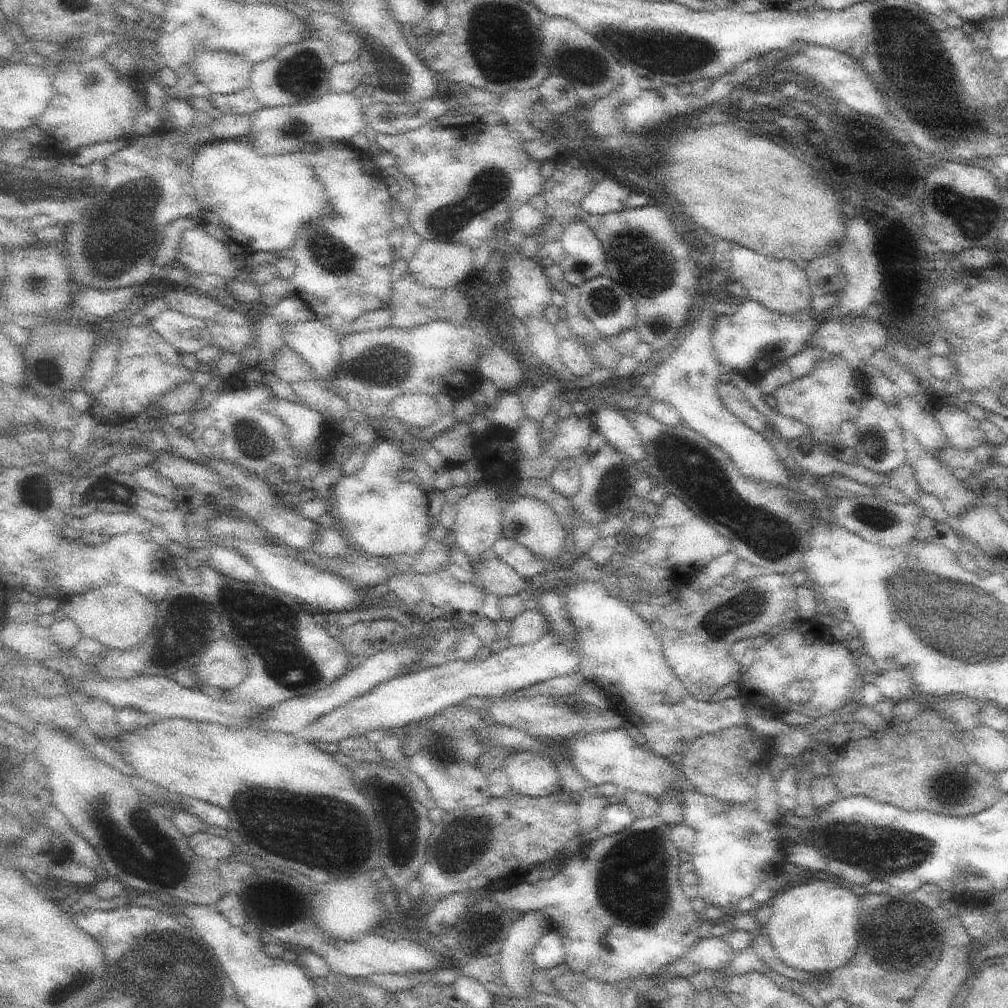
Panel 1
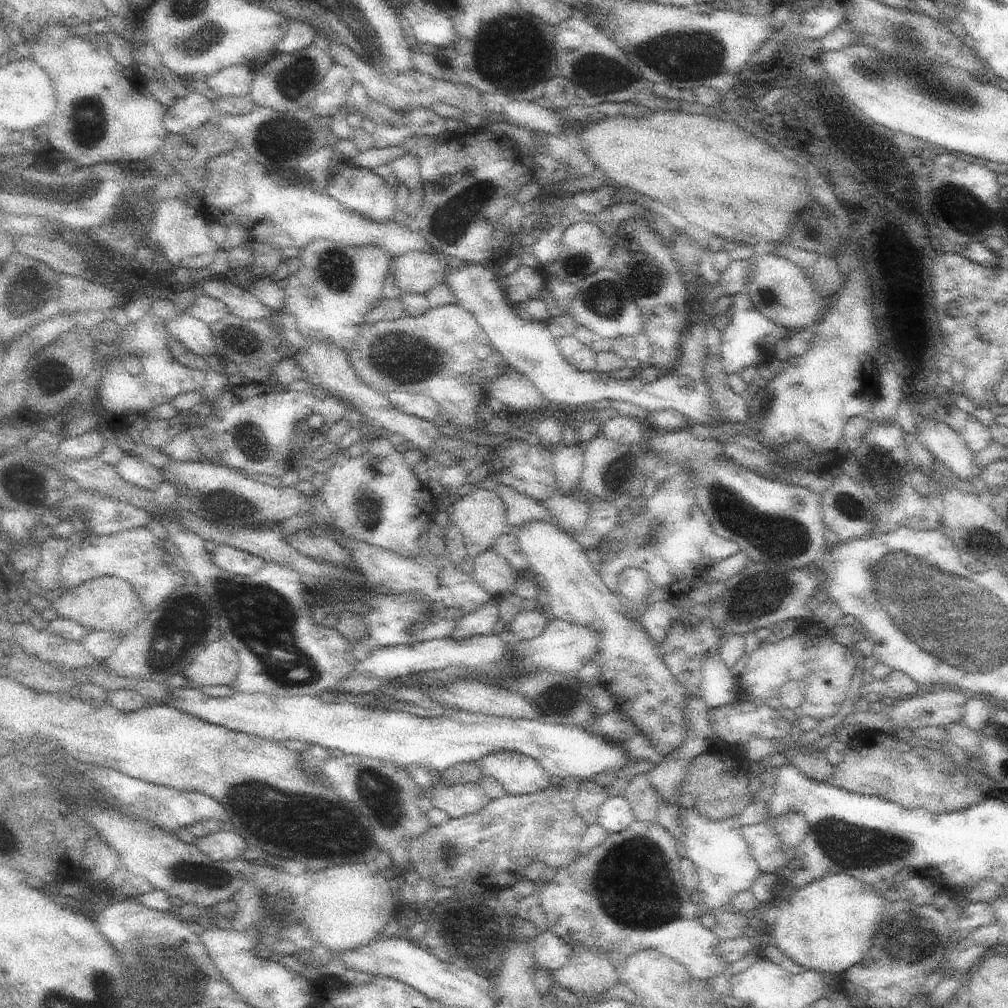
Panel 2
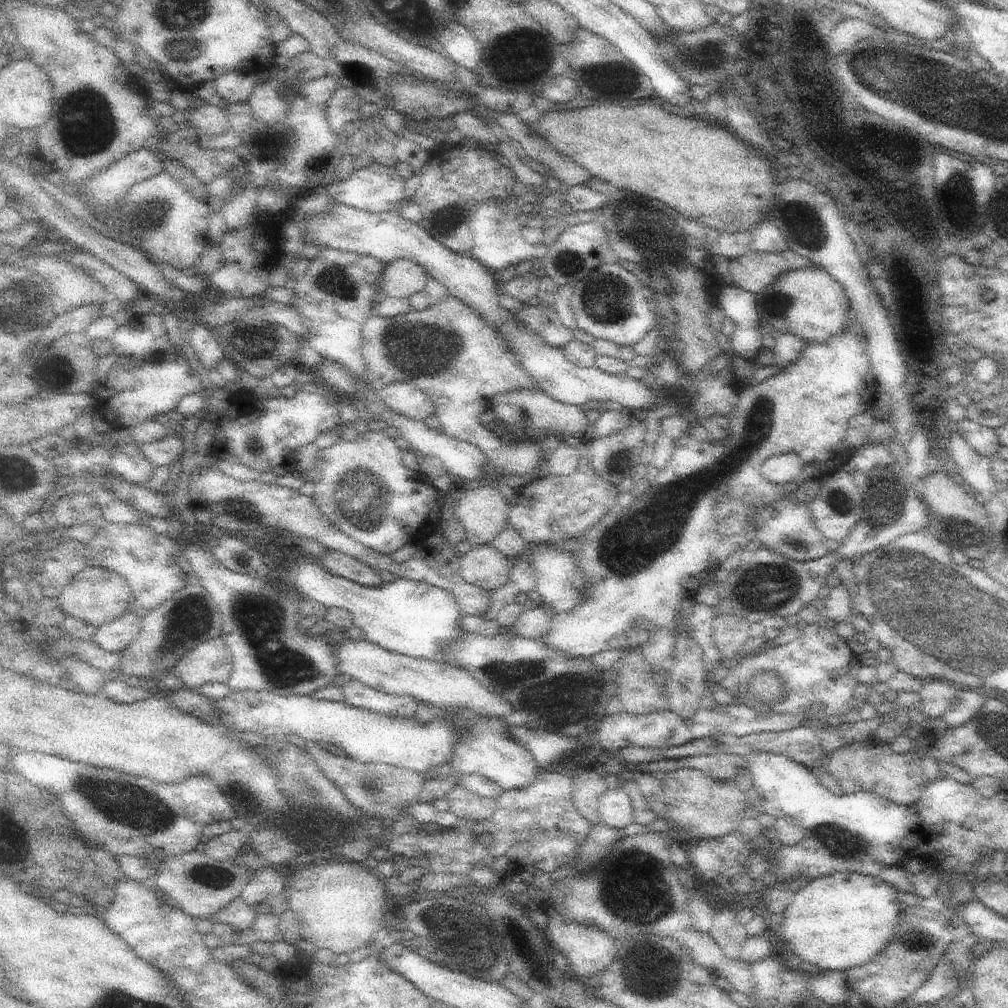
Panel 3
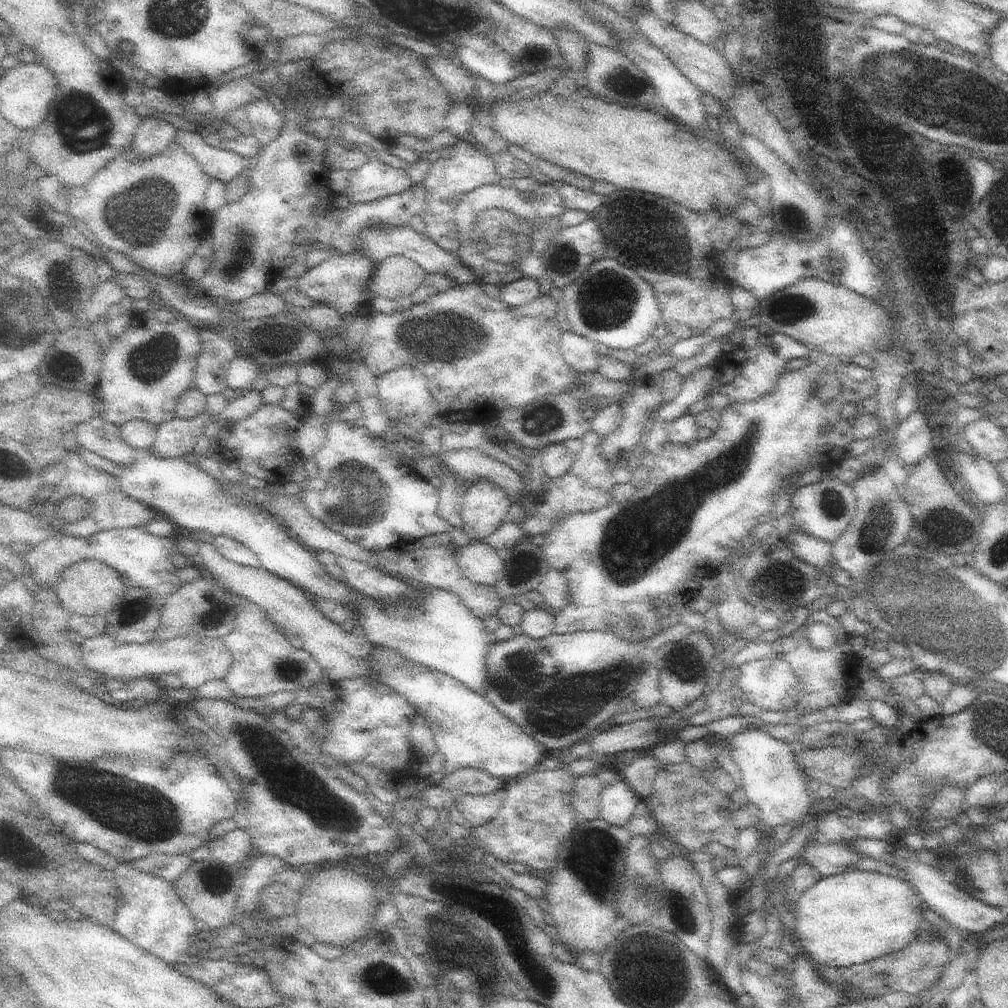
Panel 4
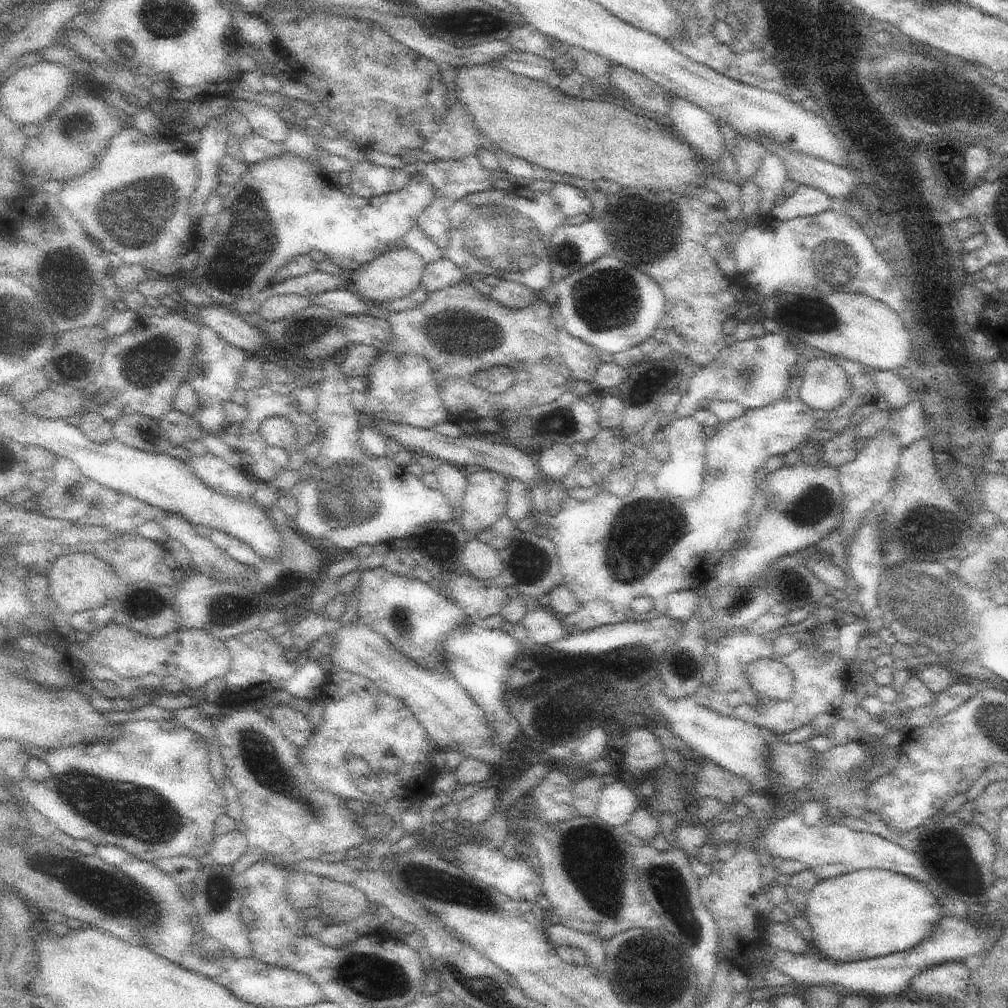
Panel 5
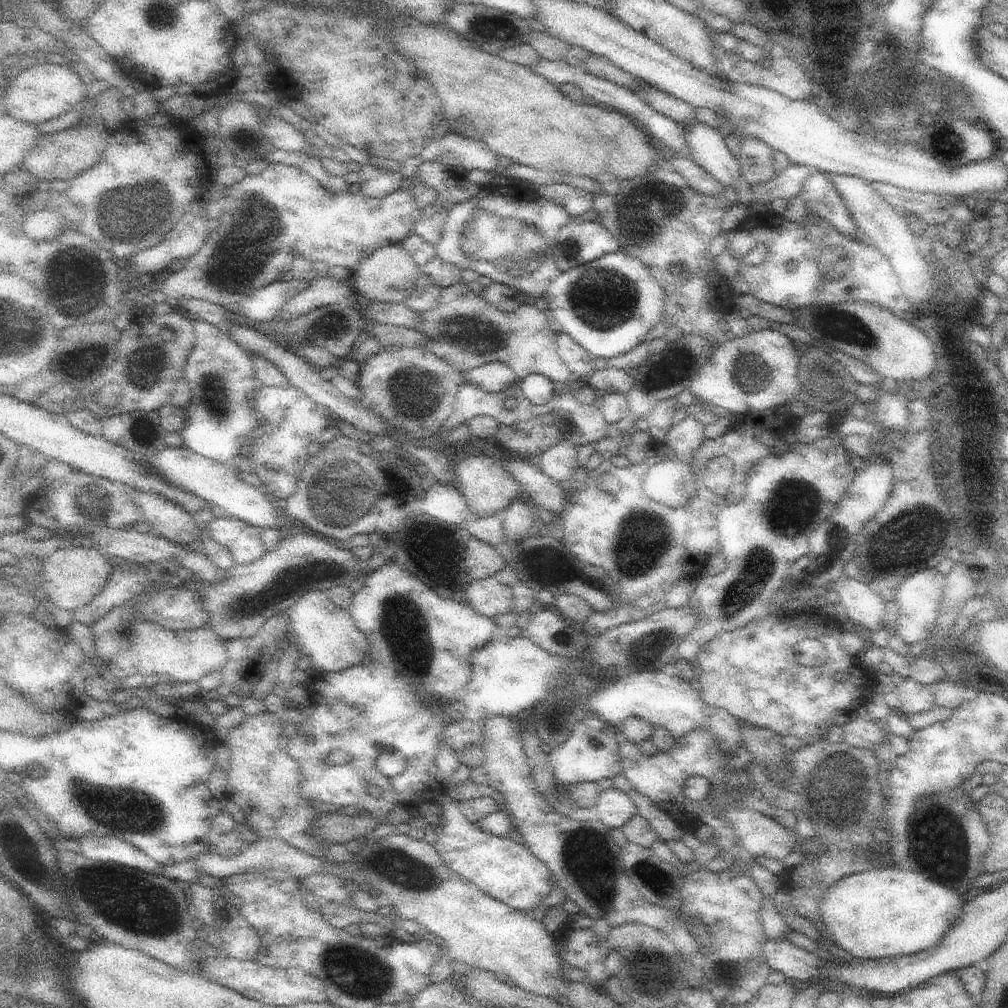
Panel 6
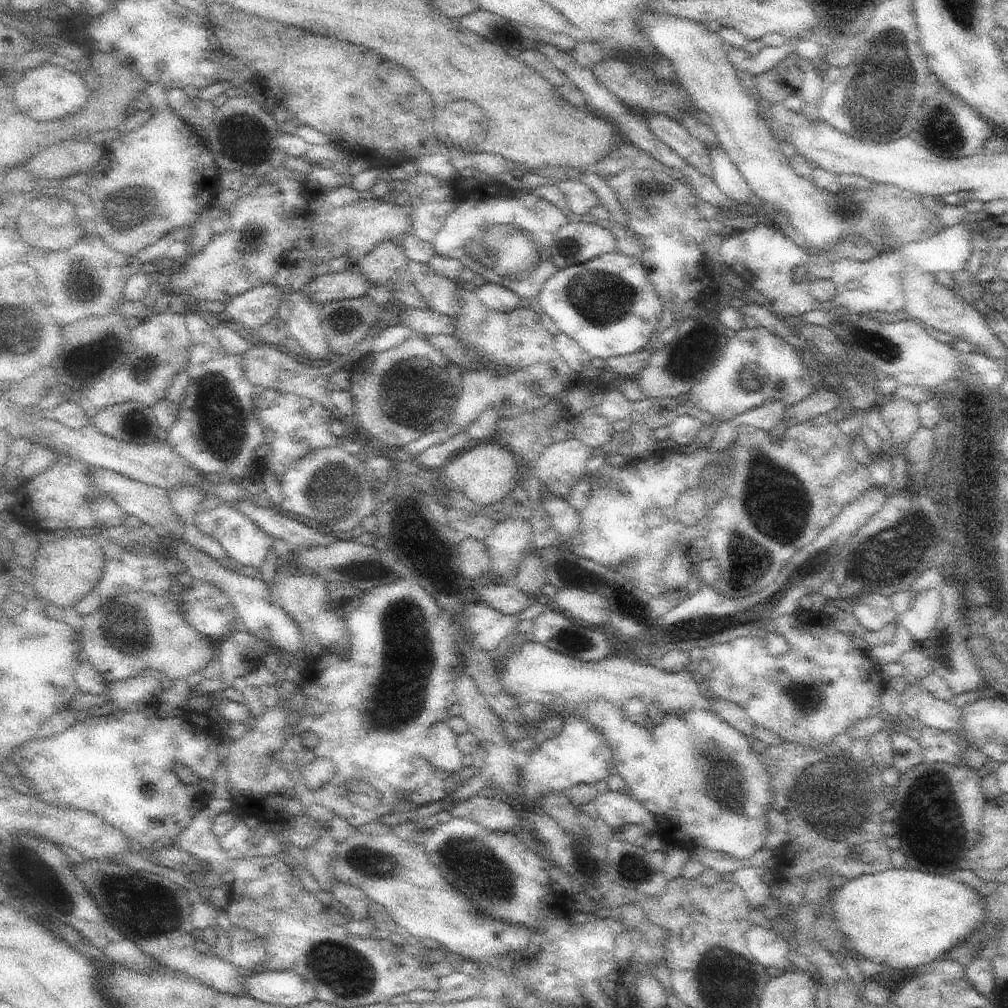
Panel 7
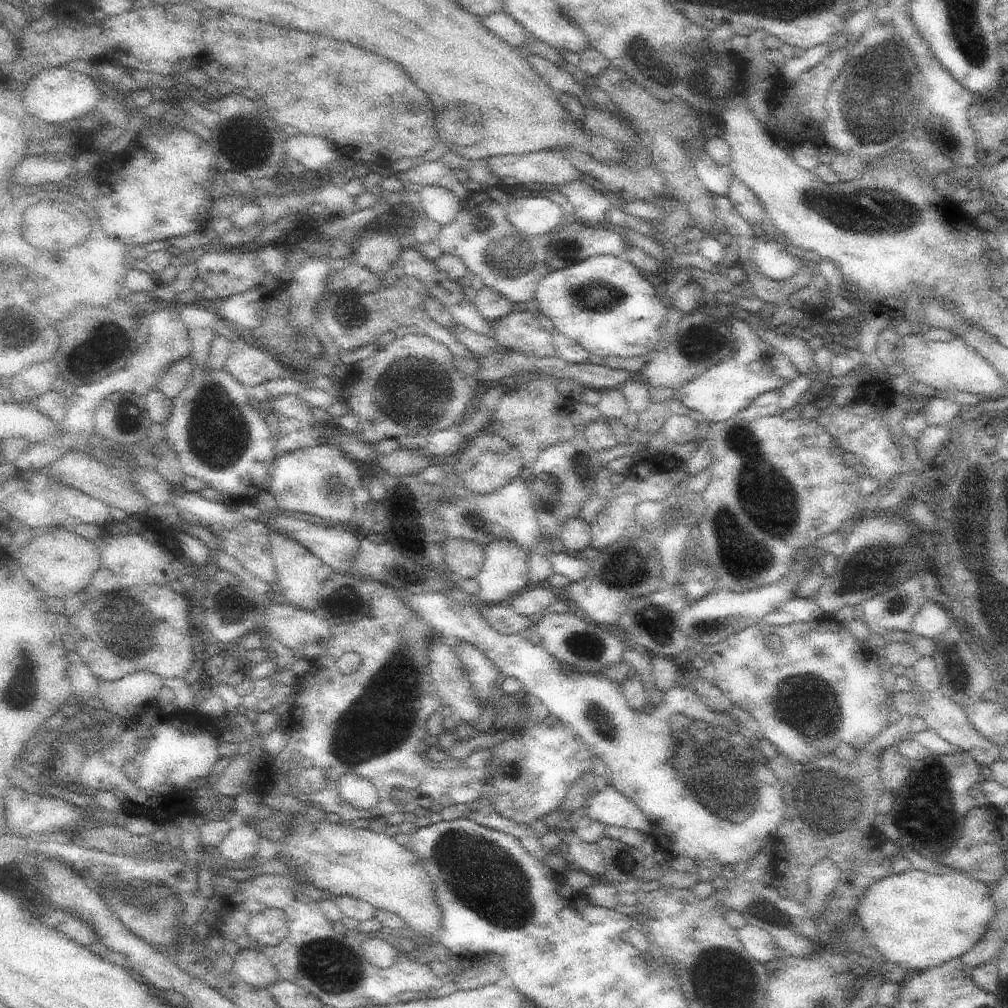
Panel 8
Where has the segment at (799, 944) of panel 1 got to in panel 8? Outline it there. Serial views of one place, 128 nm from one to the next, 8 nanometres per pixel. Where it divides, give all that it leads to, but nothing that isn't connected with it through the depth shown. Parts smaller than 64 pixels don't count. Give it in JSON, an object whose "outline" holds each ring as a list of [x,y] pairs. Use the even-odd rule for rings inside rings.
{"outline":[[[910,868],[868,886],[855,913],[886,961],[917,973],[961,957],[982,940],[997,913],[991,893],[989,886],[964,872],[940,875]]]}

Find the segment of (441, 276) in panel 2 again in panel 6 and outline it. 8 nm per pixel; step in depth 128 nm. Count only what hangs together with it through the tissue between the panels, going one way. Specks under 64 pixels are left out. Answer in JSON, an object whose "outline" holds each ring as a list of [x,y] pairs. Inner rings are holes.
{"outline":[[[402,243],[389,244],[375,250],[370,258],[352,273],[352,286],[364,303],[382,301],[385,303],[404,303],[412,294],[423,268],[412,258]]]}

